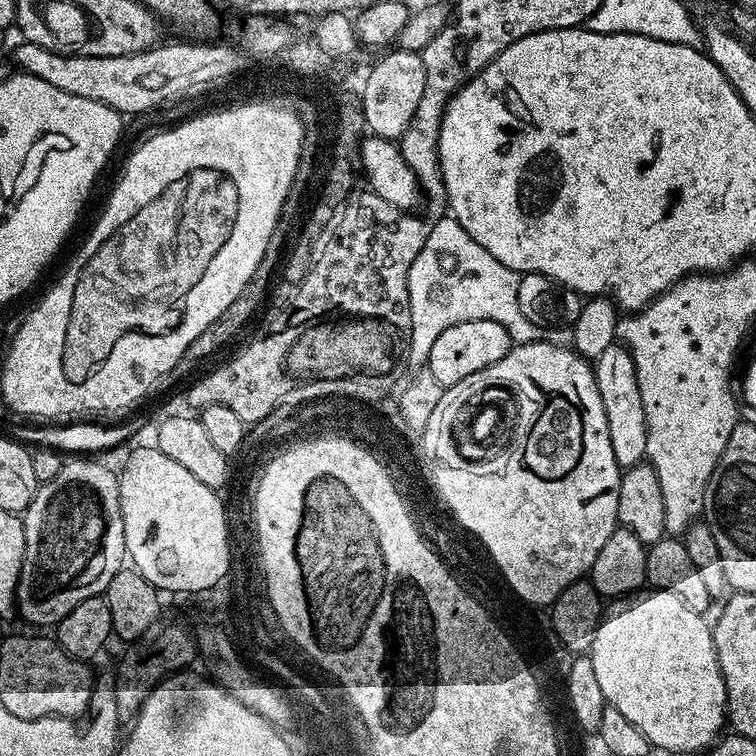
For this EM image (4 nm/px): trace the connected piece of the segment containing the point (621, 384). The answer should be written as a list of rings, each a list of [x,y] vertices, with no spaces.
[[[615,342],[606,347],[594,359],[594,371],[598,382],[598,394],[602,394],[602,407],[606,410],[606,426],[610,426],[610,447],[621,469],[633,468],[647,457],[646,450],[646,410],[642,410],[642,390],[638,390],[638,374],[634,360],[623,343]]]

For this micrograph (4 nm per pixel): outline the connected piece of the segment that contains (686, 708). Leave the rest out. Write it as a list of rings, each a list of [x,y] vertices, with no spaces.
[[[659,590],[649,591],[649,596],[637,595],[637,600],[629,599],[625,608],[620,608],[617,612],[612,612],[603,617],[600,625],[596,628],[594,634],[594,642],[590,649],[590,655],[594,664],[595,677],[602,688],[607,703],[611,707],[618,709],[622,714],[626,714],[626,718],[630,718],[630,722],[634,722],[634,726],[638,726],[638,730],[642,730],[642,734],[648,739],[649,745],[653,749],[665,748],[668,752],[700,752],[712,747],[721,735],[722,729],[726,724],[726,709],[728,707],[728,699],[726,698],[726,686],[724,679],[720,673],[718,666],[718,658],[714,650],[714,642],[712,641],[712,630],[709,621],[704,621],[705,617],[701,613],[690,610],[690,606],[686,606],[674,594],[662,592]]]

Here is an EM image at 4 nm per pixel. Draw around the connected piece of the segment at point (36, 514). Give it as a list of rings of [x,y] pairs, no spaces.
[[[96,458],[69,459],[62,470],[58,470],[55,478],[50,478],[50,482],[37,487],[22,519],[26,530],[26,554],[22,554],[22,570],[16,587],[16,607],[18,616],[28,624],[59,624],[61,618],[70,614],[74,606],[78,606],[78,602],[103,596],[110,586],[110,578],[114,578],[114,574],[125,567],[120,482],[117,473],[111,472],[106,465],[99,464]]]

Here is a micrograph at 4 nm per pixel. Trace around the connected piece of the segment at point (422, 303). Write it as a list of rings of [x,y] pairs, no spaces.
[[[443,216],[433,221],[429,227],[426,245],[419,251],[407,276],[408,297],[411,304],[411,340],[408,343],[406,360],[409,360],[411,369],[417,370],[427,365],[430,349],[434,340],[443,330],[460,322],[494,321],[506,328],[513,343],[529,344],[534,341],[545,341],[547,344],[572,348],[575,342],[573,327],[542,327],[530,322],[518,305],[518,282],[521,275],[503,266],[488,250],[484,250],[478,242],[474,242],[466,230],[451,216]]]

